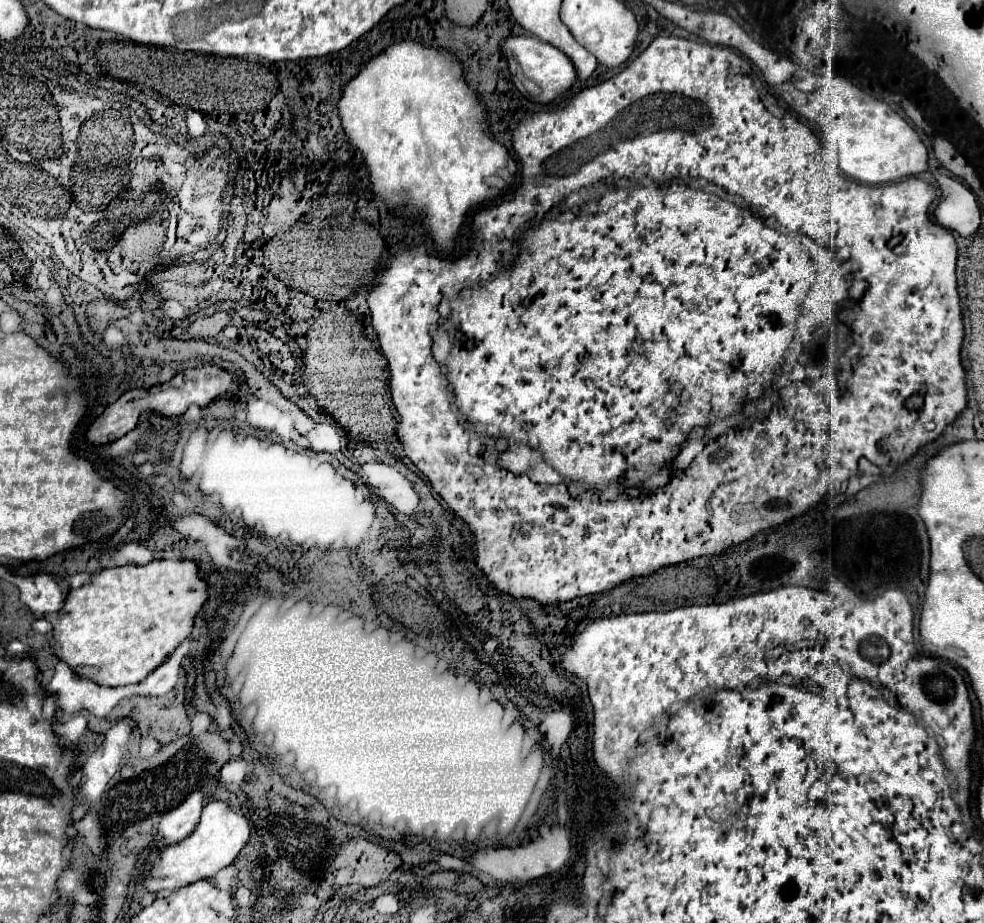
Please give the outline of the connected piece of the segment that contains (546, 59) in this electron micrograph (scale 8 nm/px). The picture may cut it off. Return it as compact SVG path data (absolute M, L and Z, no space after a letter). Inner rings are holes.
M514 36L502 42L502 50L508 58L510 72L514 76L516 88L530 100L540 102L540 104L552 104L554 100L560 100L578 80L576 68L566 58L564 52L554 48L552 44L546 44L538 40L536 36Z

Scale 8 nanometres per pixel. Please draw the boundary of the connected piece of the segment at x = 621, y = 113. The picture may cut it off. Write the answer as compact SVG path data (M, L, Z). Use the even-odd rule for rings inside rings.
M658 36L658 38L654 38L654 42L652 42L652 44L650 44L650 46L648 46L648 48L646 48L646 50L644 50L644 52L642 52L642 54L640 54L640 56L638 56L638 58L636 58L636 60L634 60L634 62L630 62L630 64L628 64L628 66L626 66L626 68L624 68L624 70L622 70L622 72L620 72L620 74L616 74L616 76L614 76L614 78L610 78L610 80L606 80L606 82L602 82L602 84L596 84L596 86L590 86L590 88L584 88L584 90L582 90L582 92L580 92L580 98L576 98L576 96L574 96L574 98L572 98L572 100L570 100L570 102L568 102L568 104L566 104L566 106L564 106L564 108L558 108L558 110L554 110L554 112L542 112L542 114L534 114L534 116L530 116L530 118L528 118L528 120L522 120L522 122L520 122L520 126L518 126L518 130L516 130L516 132L514 132L514 150L516 150L516 154L518 154L518 158L520 158L520 160L522 160L522 188L520 188L520 190L518 190L518 192L516 192L516 196L514 196L514 198L512 198L512 200L508 200L508 202L500 202L500 204L498 204L498 206L496 206L496 208L484 208L484 210L480 210L480 212L478 212L478 214L476 214L476 216L474 216L474 240L476 240L476 244L474 244L474 248L472 248L472 252L470 252L470 254L468 254L468 256L462 256L462 258L454 258L454 256L452 256L452 258L432 258L432 256L428 256L428 254L426 254L426 250L424 250L424 248L410 248L410 250L402 250L402 252L400 252L400 254L398 254L398 256L396 256L396 258L394 258L394 262L392 262L392 264L390 264L390 266L388 266L388 270L386 270L386 272L384 272L384 274L382 274L382 278L380 278L380 284L378 284L378 288L372 288L372 292L370 292L370 296L368 296L368 308L370 308L370 312L372 312L372 326L374 326L374 328L376 328L376 334L378 334L378 338L380 338L380 350L382 350L382 352L384 352L384 356L386 356L386 358L388 358L388 364L390 364L390 374L392 374L392 378L390 378L390 384L392 384L392 400L394 400L394 404L396 404L396 408L398 408L398 412L400 412L400 416L402 416L402 418L400 418L400 422L398 422L398 440L400 440L400 442L402 442L402 446L404 446L404 452L406 452L406 456L408 456L408 458L410 458L410 460L412 460L412 462L414 462L414 464L416 464L416 468L418 468L418 470L420 470L420 472L424 472L424 474L426 474L426 478L428 478L428 480L430 480L430 482L432 482L432 486L434 486L434 490L436 490L436 492L438 492L438 494L440 494L440 496L442 496L442 498L444 498L444 500L446 500L446 504L448 504L448 506L450 506L450 508L452 508L452 510L454 510L454 512L456 512L456 514L458 514L458 516L460 516L460 518L462 518L462 520L466 520L466 522L468 522L468 526L470 526L470 530L472 530L472 532L474 532L474 538L476 538L476 564L478 564L478 566L480 566L480 568L482 568L482 570L484 570L484 574L486 574L486 576L488 576L488 580L490 580L490 582L492 582L492 584L494 584L494 586L496 586L496 588L498 588L498 590L502 590L502 592L508 592L508 594L512 594L512 596L516 596L516 598L522 598L522 596L524 596L524 598L536 598L536 600L538 600L538 602L542 602L542 604L552 604L552 602L566 602L566 600L572 600L572 598L578 598L578 596L586 596L586 594L598 594L598 592L604 592L604 590L610 590L610 588L614 588L614 586L618 586L618 584L620 584L620 582L624 582L624 580L630 580L630 578L634 578L634 576L642 576L642 574L650 574L650 572L654 572L654 570L658 570L658 568L660 568L660 566L666 566L666 564L678 564L678 562L684 562L684 560L690 560L690 558L696 558L696 556L706 556L706 554L718 554L718 552L722 552L722 550L724 550L724 548L726 548L726 546L730 546L730 544L738 544L738 542L742 542L742 540L748 540L748 538L752 538L752 536L754 536L754 534L758 534L758 530L766 530L766 528L770 528L770 526L778 526L778 524L782 524L782 522L786 522L786 520L790 520L790 518L794 518L794 516L798 516L798 514L804 514L804 512L806 512L806 510L808 510L808 508L810 508L810 506L814 506L814 504L818 504L818 502L820 502L820 498L822 498L822 496L824 496L824 494L826 494L826 484L824 484L824 482L822 482L822 480L820 480L820 464L822 464L822 460L824 460L824 446L826 446L826 440L828 440L828 436L830 436L830 442L832 442L832 448L834 448L834 450L830 450L830 452L828 452L828 460L826 460L826 462L828 462L828 466L830 466L830 468L842 468L842 470L846 470L846 478L844 478L844 480L842 480L842 492L840 492L840 498L844 498L844 496L848 496L848 494L854 494L854 492L858 492L858 490L862 490L862 488L866 488L866 486L868 486L868 484L870 484L870 482L874 482L874 476L872 476L872 474L860 474L860 472L858 472L858 462L860 462L860 458L866 458L866 460L870 460L870 462L872 462L872 464L876 464L876 466L880 466L880 462L890 462L890 448L892 448L892 452L894 452L894 456L892 456L892 460L906 460L906 458L910 458L910 456L912 456L912 454L916 454L916 450L918 450L918 448L920 448L920 446L924 446L924 444L926 444L926 442L930 442L930 440L934 440L934 438L938 438L938 436L940 436L940 434L942 434L942 432L944 432L944 428L946 428L946 426L948 426L948 424L952 424L952 422L954 422L954 420L956 420L956 416L958 416L958 414L960 414L960 412L962 412L962 410L964 410L964 406L966 406L966 402L968 402L968 396L966 396L966 374L964 374L964 368L962 368L962 364L960 364L960 346L962 346L962 316L960 316L960 298L958 298L958 286L956 286L956 260L958 260L958 248L956 248L956 240L954 240L954 236L952 236L952 234L950 234L950 232L948 232L948 230L944 230L944 228L940 228L940 226L938 226L938 224L934 224L934 222L932 222L932 218L930 218L930 216L928 216L928 214L930 214L930 212L928 212L928 210L930 210L930 206L932 206L932 202L934 202L934 200L936 200L936 198L938 198L938 190L936 190L936 188L934 188L934 186L930 186L930 184L928 184L928 182L924 182L924 180L918 180L918 178L908 178L908 180L902 180L902 182L896 182L896 184L884 184L884 186L866 186L866 184L858 184L858 182L854 182L854 180L848 180L848 178L844 178L844 176L832 176L832 178L828 178L828 176L826 176L826 174L824 174L824 170L822 170L822 162L820 162L820 154L818 154L818 150L810 150L810 146L816 146L816 144L802 144L802 142L820 142L820 140L814 140L814 138L812 138L812 140L810 140L810 136L814 136L814 134L812 134L812 130L810 130L810 128L808 128L808 126L806 126L806 124L802 124L802 122L800 122L800 120L798 120L798 118L794 118L794 116L792 116L792 114L790 114L790 112L786 112L786 110L784 110L784 108L780 108L780 106L778 106L778 104L776 104L776 102L772 102L772 106L766 106L766 104L764 104L764 100L762 100L762 98L760 98L760 92L758 92L758 90L756 90L756 88L754 88L754 82L752 82L752 66L750 66L750 62L748 62L748 60L746 60L746 58L742 58L742 56L740 56L740 54L736 54L736 52L734 52L734 50L730 50L730 48L724 48L724 46L716 46L716 44L710 44L710 42L704 42L704 40L690 40L690 38L680 38L680 36ZM662 94L674 94L674 96L678 96L678 98L680 98L680 96L682 96L682 98L690 98L690 100L694 100L694 102L692 102L692 104L690 104L690 102L688 102L688 104L682 104L682 106L688 106L688 108L680 108L680 110L678 110L678 112L676 112L676 114L672 114L672 112L668 112L668 110L672 110L672 108L670 108L670 106L666 106L666 104L670 104L670 102L664 102L664 96L662 96ZM558 206L560 206L560 210L558 210L558 216L556 216L556 218L554 218L554 220L548 220L548 218L546 218L546 222L542 222L542 220L544 220L544 216L546 216L546 214L550 214L550 210L554 210L554 208L558 208ZM752 212L756 212L756 214L758 214L758 216L762 216L762 218L766 218L766 220L774 220L774 222L776 222L776 224L778 224L778 226L780 226L780 228L782 228L782 230L783 230L783 233L780 233L780 231L778 231L778 230L777 230L777 229L774 229L774 228L766 228L766 226L764 226L764 224L762 224L762 220L760 220L760 218L758 218L758 216L754 216L754 214L752 214ZM524 222L536 222L536 224L538 224L538 222L542 222L542 224L538 224L538 226L534 226L534 230L532 230L532 228L528 228L528 230L526 230L526 234L522 234L522 236L520 236L520 244L518 244L518 234L516 234L516 232L514 232L514 228L516 228L516 226L524 226ZM516 244L518 244L518 246L520 246L520 250L518 250L518 254L516 254L516 258L514 258L514 246L516 246ZM835 252L836 252L836 253L837 253L837 255L838 255L838 258L839 258L839 259L840 259L840 261L841 261L841 262L850 262L850 268L852 268L852 274L850 274L850 268L848 268L848 264L840 264L840 265L837 265L837 264L836 264L836 259L837 259L837 255L836 255L836 253L835 253ZM466 286L472 286L472 288L468 288L468 290L464 290L464 294L460 294L460 298L458 298L458 300L452 300L452 314L450 314L450 318L452 318L452 320L454 320L454 324L456 324L456 338L458 338L458 346L454 346L454 350L452 350L452 352L450 352L450 356L448 356L448 360L446 360L446 364L448 364L448 372L446 372L446 374L444 374L444 372L442 372L442 368L440 368L440 364L438 364L438 362L436 362L436 358L434 358L434 352L432 352L432 336L430 336L430 332L428 332L428 330L430 330L430 326L436 326L436 324L440 324L440 322L444 322L444 320L446 320L446 316L442 316L442 314L440 314L440 312L438 312L438 306L440 306L440 300L442 300L442 298L444 298L444 296L446 296L446 294L450 294L450 292L458 292L458 290L462 290L462 288L466 288ZM836 321L842 321L842 324L844 324L844 326L846 326L846 328L848 328L848 332L850 332L850 334L852 334L852 336L864 336L864 340L860 340L860 342L858 342L858 344L854 344L854 352L856 352L856 354L854 354L854 356L850 356L850 354L848 354L848 352L850 352L850 350L846 350L846 352L840 352L840 364L838 364L838 386L840 386L840 396L838 396L838 402L832 402L832 400L830 400L830 424L828 424L828 406L826 406L826 398L824 398L824 394L822 394L822 392L820 392L820 390L814 390L814 388L812 388L812 382L816 382L816 380L818 380L818 378L820 378L820 377L821 377L821 376L822 376L822 375L825 375L825 374L830 374L830 372L832 372L832 373L833 373L833 372L834 372L834 371L835 371L835 370L836 370L836 367L837 367L837 364L831 364L831 363L830 363L830 362L829 362L829 361L830 361L830 358L829 358L829 357L828 357L828 361L827 361L827 356L826 356L826 359L824 359L824 356L822 356L822 351L824 351L824 345L823 345L823 341L824 341L824 339L825 339L825 338L826 338L826 336L827 336L827 334L828 334L828 332L829 332L829 331L830 331L830 329L831 329L831 327L832 327L832 326L833 326L833 324L834 324L834 323L835 323L835 322L836 322ZM793 340L795 340L795 341L796 341L796 342L798 342L798 343L800 343L800 344L798 344L798 352L800 352L800 354L796 354L796 356L800 356L800 360L798 360L798 362L796 362L796 364L792 364L792 370L788 370L788 368L784 368L784 370L782 370L782 372L790 372L790 374L784 374L784 376L780 376L780 378L776 378L776 382L774 382L774 386L770 386L770 382L772 382L772 378L774 378L774 370L776 370L776 366L778 366L778 364L780 364L780 362L782 362L782 356L784 356L784 355L785 355L785 354L786 354L786 353L787 353L787 352L788 352L788 351L789 351L789 349L790 349L790 345L791 345L791 343L792 343L792 341L793 341ZM780 388L782 388L782 392L780 392L780 400L778 400L778 406L774 406L774 404L772 404L772 402L770 402L770 400L768 400L768 396L764 396L764 394L765 394L765 392L768 392L768 394L770 394L770 392L776 392L776 390L780 390ZM916 392L922 392L922 394L924 394L924 406L922 406L922 410L918 410L918 412L914 412L914 410L908 410L908 408L906 408L906 406L904 406L904 404L906 404L906 400L908 400L908 398L910 398L910 396L912 396L912 394L916 394ZM454 396L456 396L456 404L458 404L458 406L460 406L460 410L462 410L462 412L464 412L464 414L466 414L466 420L468 420L468 422L470 422L470 424L474 424L474 430L476 430L476 432L478 432L478 434L482 434L482 436L488 436L488 438L494 438L494 440L496 440L496 442L498 442L498 444L500 444L500 448L506 448L506 446L508 446L508 442L510 442L510 440L516 440L516 444L526 444L526 446L530 446L530 448L536 448L536 450L540 450L540 454L542 454L542 456L544 456L544 460L546 460L546 462L548 462L548 464L550 464L550 466L554 466L554 468L556 468L556 470L558 470L558 472L560 472L560 474L562 474L562 476L564 476L564 480L570 480L570 482L580 482L580 484L586 484L586 486L592 486L592 488L602 488L602 486L604 486L604 484L608 484L608 482L616 482L616 484L624 484L624 486L630 486L630 488L632 488L632 486L642 486L642 482L644 482L644 480L646 480L646 476L648 476L648 474L652 474L652 472L654 472L654 470L658 470L658 466L664 466L664 464L668 464L668 462L670 462L670 460L672 460L672 458L674 458L674 456L676 456L676 454L678 454L678 446L680 446L680 444L682 444L682 442L684 442L684 436L686 436L686 434L688 434L688 432L692 432L692 428L702 428L702 426L706 426L706 422L708 422L708 414L710 414L710 412L712 412L712 410L714 410L714 414L720 414L720 416L728 416L728 414L732 414L732 412L739 412L739 411L742 411L742 410L743 410L743 409L744 409L744 408L745 408L745 409L748 409L748 408L749 408L749 407L751 407L751 405L748 405L748 404L751 404L751 403L750 403L750 400L751 400L751 399L754 399L754 398L755 398L755 399L760 399L760 400L758 400L758 408L770 408L770 412L768 412L768 416L766 416L766 418L748 418L748 420L746 420L746 424L744 424L744 426L742 426L742 428L740 428L740 430L732 430L732 428L730 428L730 430L726 430L726 432L724 432L724 434L720 434L720 436L718 436L718 438L716 438L716 440L714 440L714 442L708 442L708 444L706 444L706 446L710 446L710 448L704 448L704 450L702 450L702 452L700 452L700 454L698 454L698 456L696 456L696 458L694 458L694 460L692 460L692 464L690 464L690 466L688 466L688 468L684 468L684 470L676 470L676 468L674 468L674 476L672 476L672 478L670 478L670 482L668 482L668 484L664 484L664 486L660 486L660 488L656 488L656 490L648 490L648 488L642 488L642 490L640 490L640 494L638 494L638 496L634 496L634 498L626 498L626 496L620 496L620 498L616 498L616 500L600 500L600 498L598 498L598 494L596 494L596 492L594 492L594 490L592 490L592 488L590 488L590 490L582 490L582 492L580 492L580 494L578 494L578 498L574 498L574 496L572 496L572 494L570 494L570 488L572 488L572 484L538 484L538 482L532 482L532 480L530 480L530 478L528 478L528 474L512 474L512 472L510 472L510 470L504 470L504 468L502 468L502 466L492 466L492 464L486 464L486 462L484 462L484 460L482 460L482 458L480 458L480 456L470 456L470 452L468 452L468 442L470 442L470 434L472 434L472 432L474 432L474 430L470 430L470 424L468 424L468 422L466 422L466 420L464 420L464 418L462 418L462 412L456 412L456 410L454 410Z

